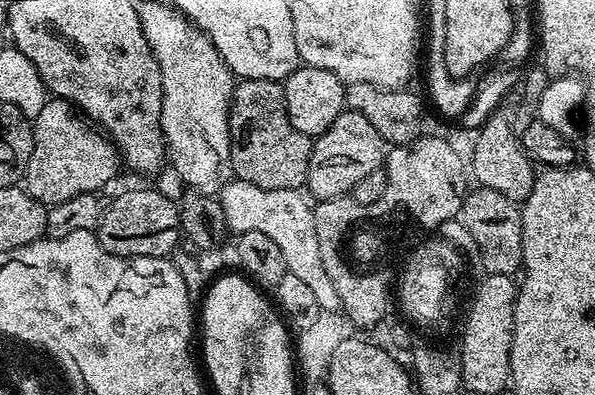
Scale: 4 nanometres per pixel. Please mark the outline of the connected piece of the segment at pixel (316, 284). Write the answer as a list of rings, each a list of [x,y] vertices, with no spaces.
[[[231,179],[222,188],[220,200],[226,227],[231,234],[264,231],[264,235],[268,235],[268,239],[272,239],[272,243],[280,247],[286,271],[297,275],[315,293],[316,303],[320,303],[324,311],[339,308],[336,287],[332,287],[332,279],[328,279],[328,271],[324,271],[324,259],[320,259],[320,243],[316,243],[314,210],[305,192],[297,189],[272,191],[261,189],[252,183]]]

